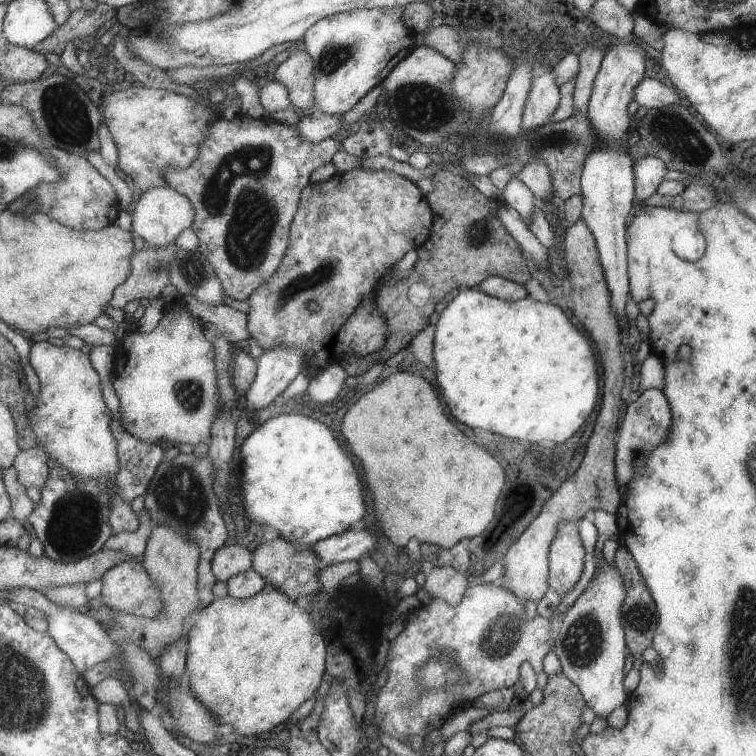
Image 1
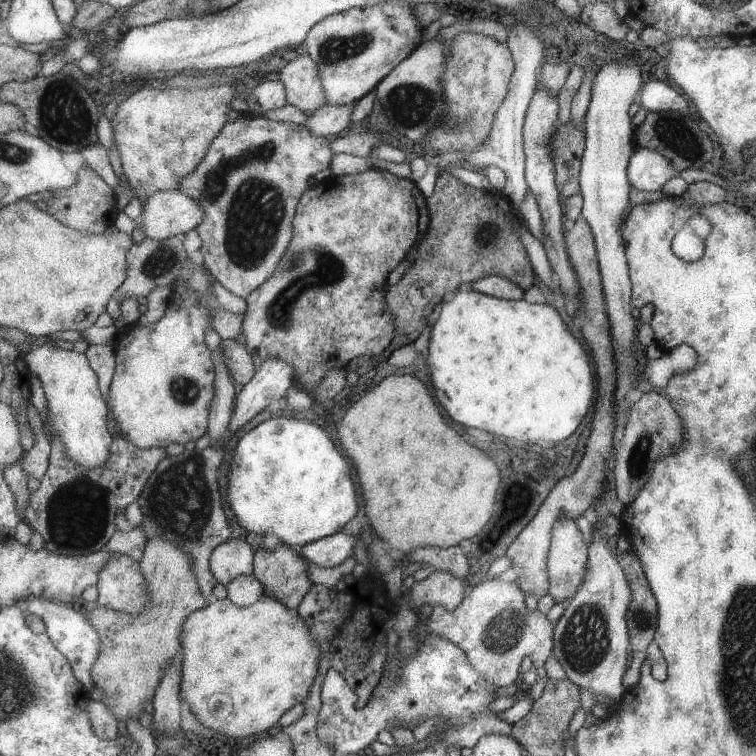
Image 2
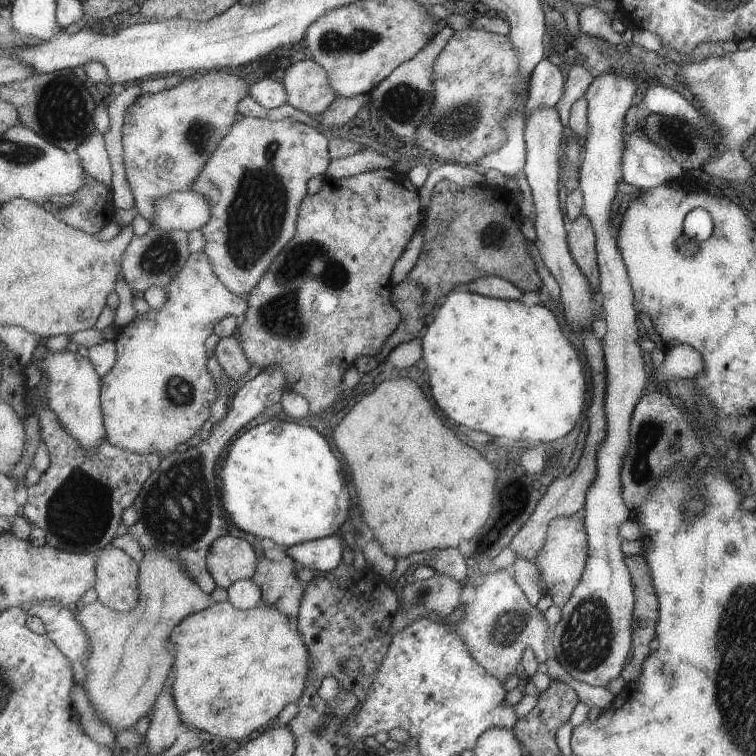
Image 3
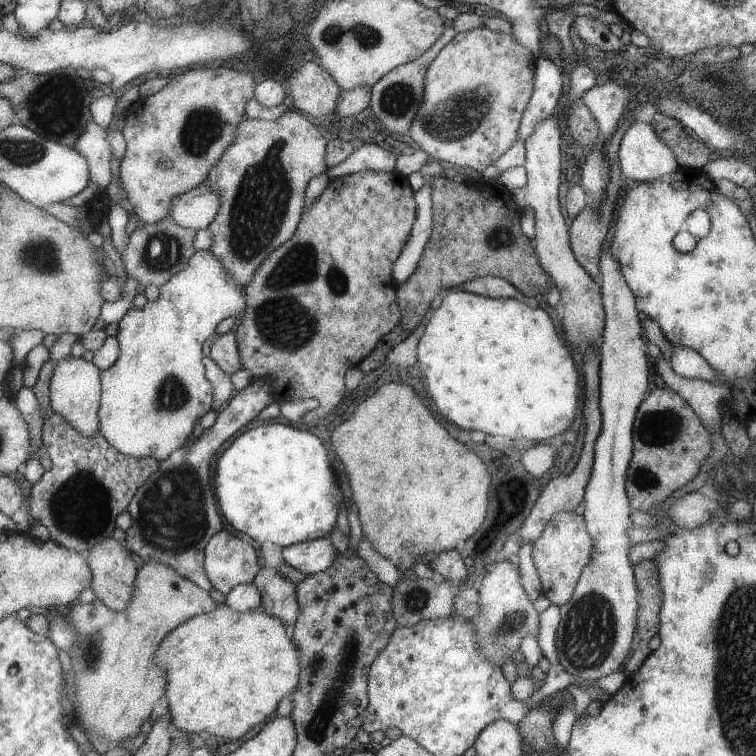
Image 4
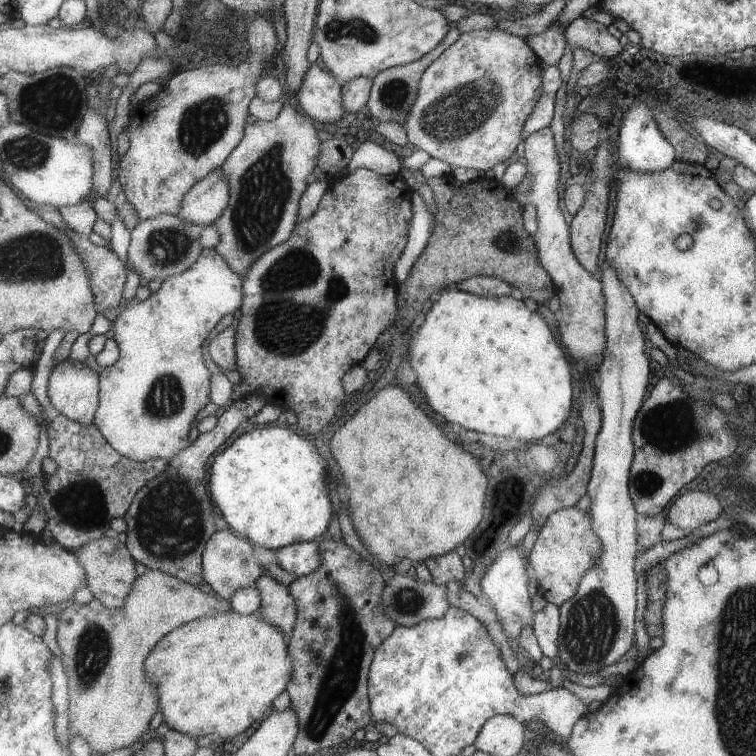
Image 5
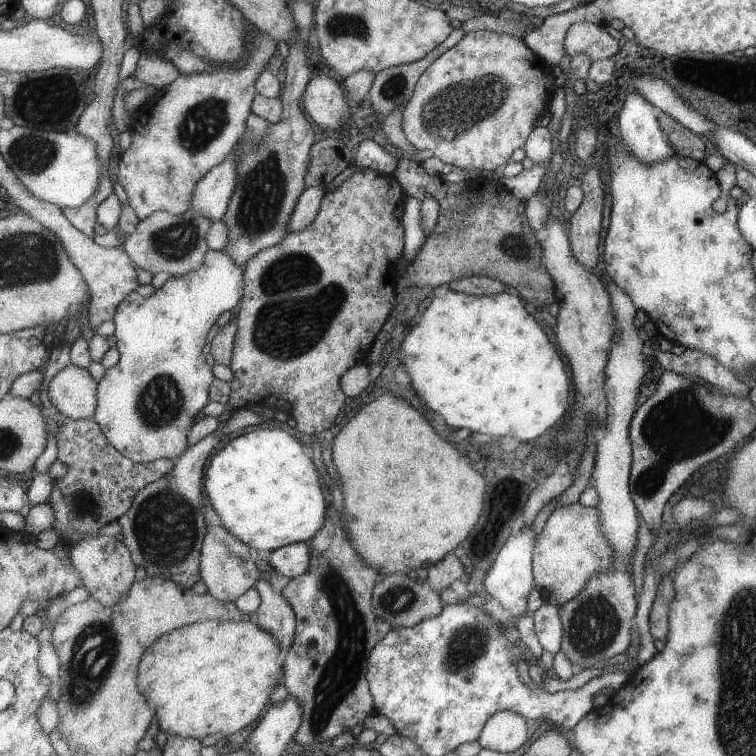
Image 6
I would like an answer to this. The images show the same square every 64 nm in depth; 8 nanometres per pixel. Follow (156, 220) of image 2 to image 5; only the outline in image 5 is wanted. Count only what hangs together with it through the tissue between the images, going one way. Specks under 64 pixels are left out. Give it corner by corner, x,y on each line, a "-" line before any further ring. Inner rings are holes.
215,168
197,182
182,198
176,214
183,222
208,225
222,215
228,201
228,182
222,170

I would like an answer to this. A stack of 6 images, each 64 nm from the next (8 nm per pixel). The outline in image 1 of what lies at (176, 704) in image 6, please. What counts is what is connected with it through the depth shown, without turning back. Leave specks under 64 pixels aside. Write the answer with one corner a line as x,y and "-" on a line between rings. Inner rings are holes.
277,589
263,590
251,598
241,600
234,599
229,595
214,597
214,600
209,605
200,609
198,620
186,633
187,646
184,679
189,683
189,688
198,696
198,700
202,702
206,710
210,711
210,714
214,715
214,718
219,723
226,725
226,730
229,728
229,730
233,730
237,734
243,734
243,736
253,736
259,732
271,730
279,722
284,722
295,708
314,694
314,690
321,684
322,674
325,672
326,643
323,634
318,630
318,626
319,624
313,620
313,615
310,615
300,603
291,600
289,596
285,596

